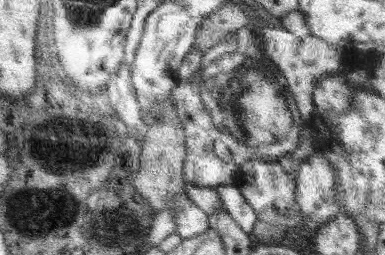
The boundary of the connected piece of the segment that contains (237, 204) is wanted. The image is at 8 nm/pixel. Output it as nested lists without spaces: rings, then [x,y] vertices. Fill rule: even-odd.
[[[233,183],[216,187],[222,207],[236,221],[243,231],[251,233],[254,223],[259,221],[254,209],[247,203],[244,195]]]

